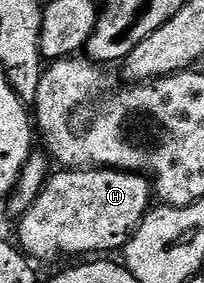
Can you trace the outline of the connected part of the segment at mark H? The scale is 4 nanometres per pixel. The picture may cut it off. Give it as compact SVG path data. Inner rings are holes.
M64 168L59 172L53 173L45 182L42 192L34 200L34 204L30 204L30 208L25 214L19 215L18 222L20 222L20 242L18 246L21 251L29 259L37 260L36 258L48 258L51 254L88 254L84 256L104 256L107 250L119 251L121 248L128 245L128 239L140 226L140 221L144 219L145 214L148 213L150 207L154 202L154 191L149 179L145 178L143 174L132 174L129 170L116 170L109 168Z

